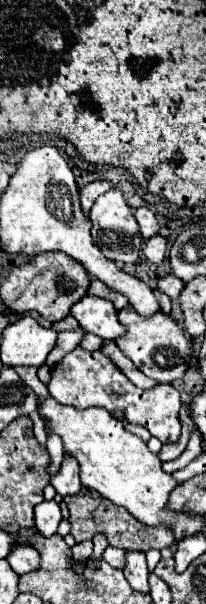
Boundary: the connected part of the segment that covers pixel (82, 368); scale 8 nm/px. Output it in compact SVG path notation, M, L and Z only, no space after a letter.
M82 347L70 351L62 361L54 365L48 389L60 405L72 405L78 411L88 407L102 407L106 411L124 409L128 423L144 425L162 443L176 443L180 437L180 393L172 385L138 389L102 351L86 351Z

